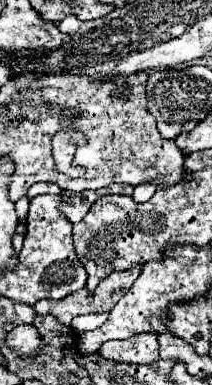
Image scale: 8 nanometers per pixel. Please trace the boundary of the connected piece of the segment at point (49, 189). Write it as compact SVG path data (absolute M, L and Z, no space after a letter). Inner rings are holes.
M38 182L38 184L34 184L34 186L28 190L28 196L34 198L34 196L38 196L38 194L60 194L60 192L62 192L62 190L60 190L58 186L54 186L54 184L48 184L48 182L46 182L46 184L40 184L40 182Z

